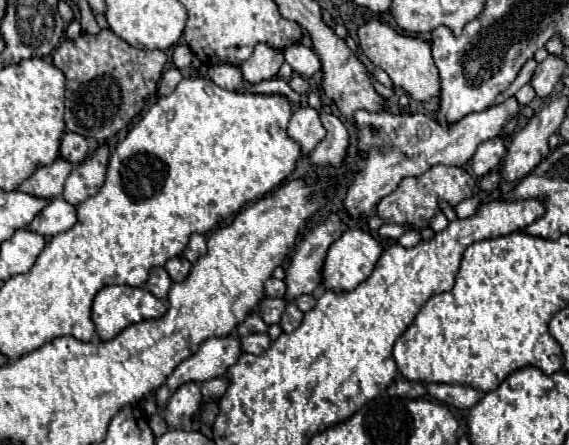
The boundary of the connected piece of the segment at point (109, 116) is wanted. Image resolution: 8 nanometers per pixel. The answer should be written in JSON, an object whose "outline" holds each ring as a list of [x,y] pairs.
{"outline":[[[102,29],[98,35],[80,33],[76,39],[64,39],[52,53],[52,61],[66,75],[66,129],[104,143],[128,127],[132,117],[142,111],[148,93],[156,93],[168,57],[164,51],[126,45],[110,29]]]}

